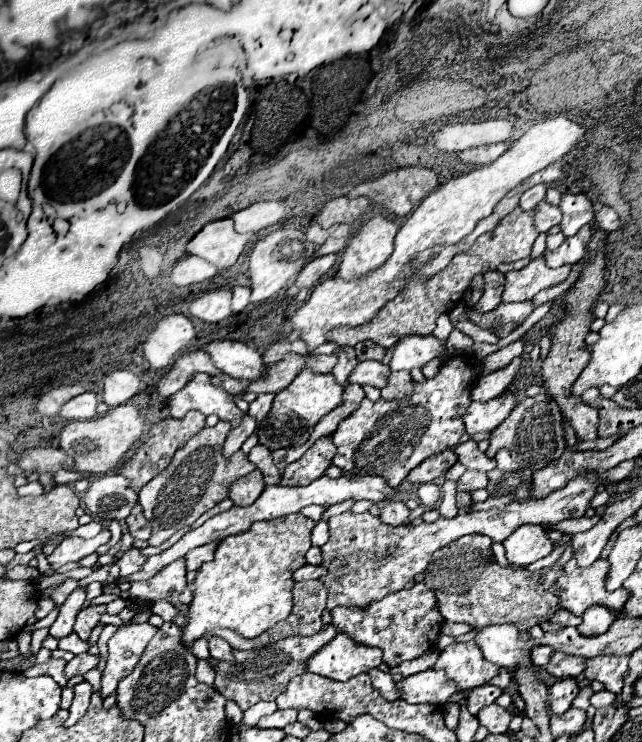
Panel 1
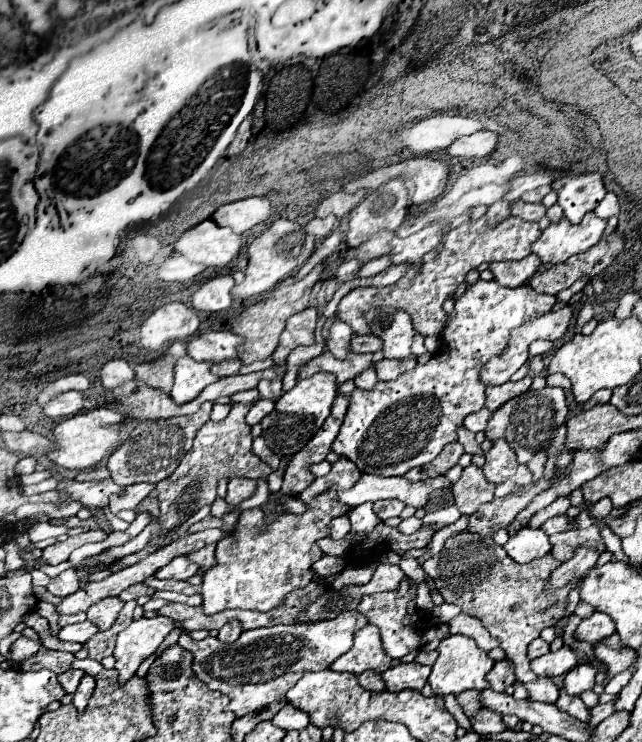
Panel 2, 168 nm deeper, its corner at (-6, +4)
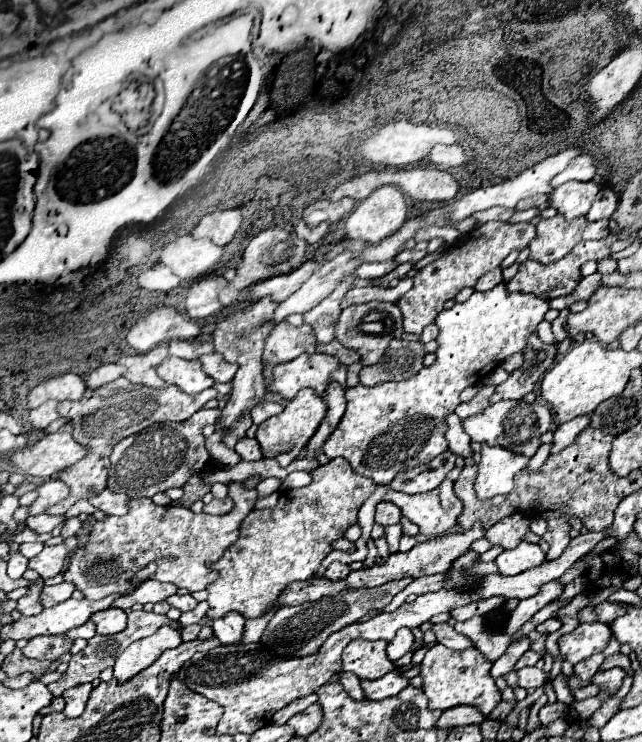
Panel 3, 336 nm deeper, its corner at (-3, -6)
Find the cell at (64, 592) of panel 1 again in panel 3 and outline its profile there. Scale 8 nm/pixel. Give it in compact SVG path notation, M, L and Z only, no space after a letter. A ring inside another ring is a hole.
M63 582L63 584L57 584L57 586L45 586L43 592L41 592L43 608L53 608L53 606L69 600L73 590L75 590L75 586L71 586L69 582Z

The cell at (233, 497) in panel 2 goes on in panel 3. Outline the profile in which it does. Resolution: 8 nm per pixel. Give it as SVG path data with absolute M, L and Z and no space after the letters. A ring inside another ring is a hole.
M213 498L209 504L203 506L203 512L205 514L227 514L231 510L231 506L233 506L231 498L221 498L221 500Z

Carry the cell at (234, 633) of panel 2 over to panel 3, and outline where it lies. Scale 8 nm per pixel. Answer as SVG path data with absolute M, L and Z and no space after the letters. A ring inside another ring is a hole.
M229 612L223 618L213 620L213 634L223 642L223 644L239 644L243 638L243 626L245 618L239 612Z

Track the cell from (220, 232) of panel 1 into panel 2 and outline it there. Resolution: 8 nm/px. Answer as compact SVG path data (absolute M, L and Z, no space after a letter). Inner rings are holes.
M208 218L180 236L176 252L184 254L192 262L224 268L238 256L242 244L244 236L236 234L232 228L218 226Z

